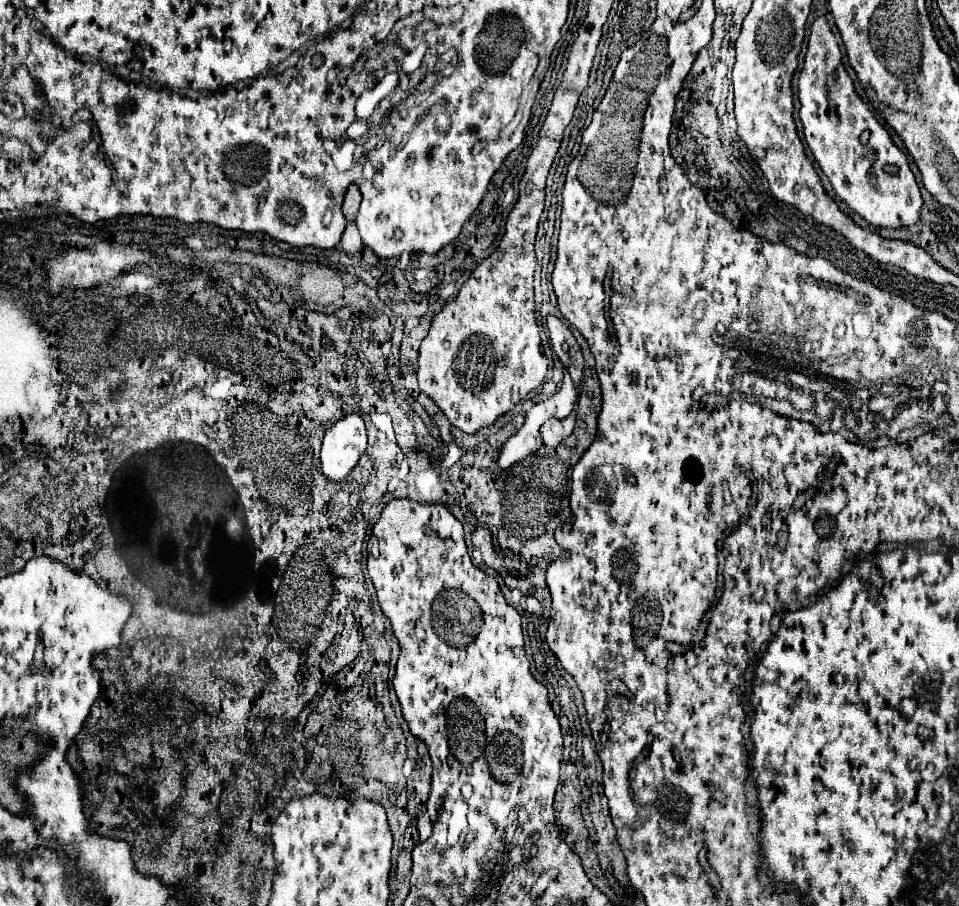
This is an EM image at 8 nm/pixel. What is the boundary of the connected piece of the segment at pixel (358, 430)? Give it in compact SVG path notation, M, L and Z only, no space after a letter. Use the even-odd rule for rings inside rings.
M346 415L332 425L322 441L322 473L328 481L344 481L366 451L366 427L360 415Z

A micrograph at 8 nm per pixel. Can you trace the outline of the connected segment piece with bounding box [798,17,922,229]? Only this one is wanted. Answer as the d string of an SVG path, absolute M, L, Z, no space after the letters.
M826 17L814 19L810 27L808 51L798 79L798 99L804 139L836 195L874 227L898 229L914 225L920 217L922 195L908 159L854 91L852 79L842 65L840 45Z

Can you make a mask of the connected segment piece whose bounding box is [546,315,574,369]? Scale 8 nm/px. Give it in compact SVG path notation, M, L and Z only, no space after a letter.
M548 315L546 327L548 327L548 337L550 337L550 343L552 343L554 351L556 351L556 355L560 357L560 361L562 361L566 367L572 369L570 355L562 351L562 343L564 343L564 341L574 341L574 339L570 339L570 337L574 337L574 335L572 335L570 329L564 325L564 321L558 319L556 315Z

